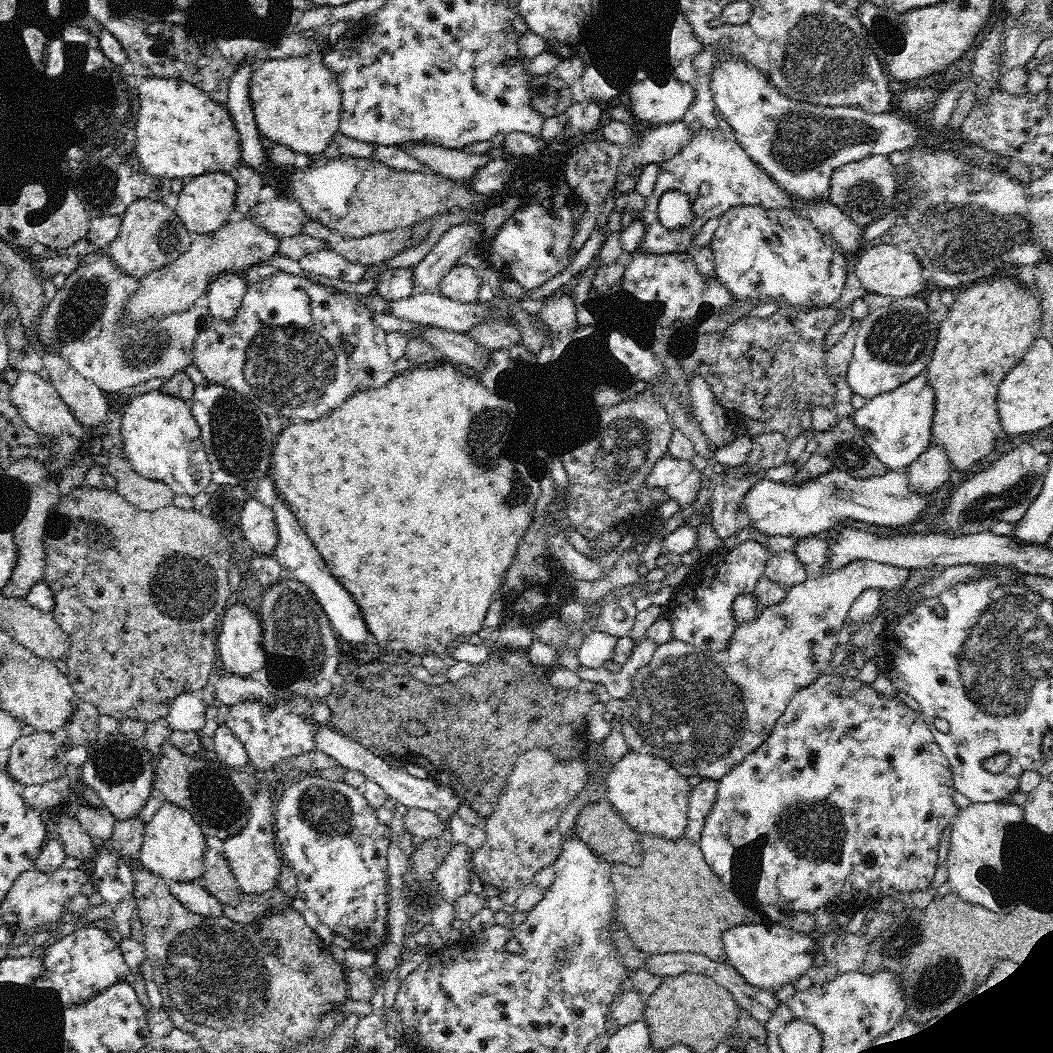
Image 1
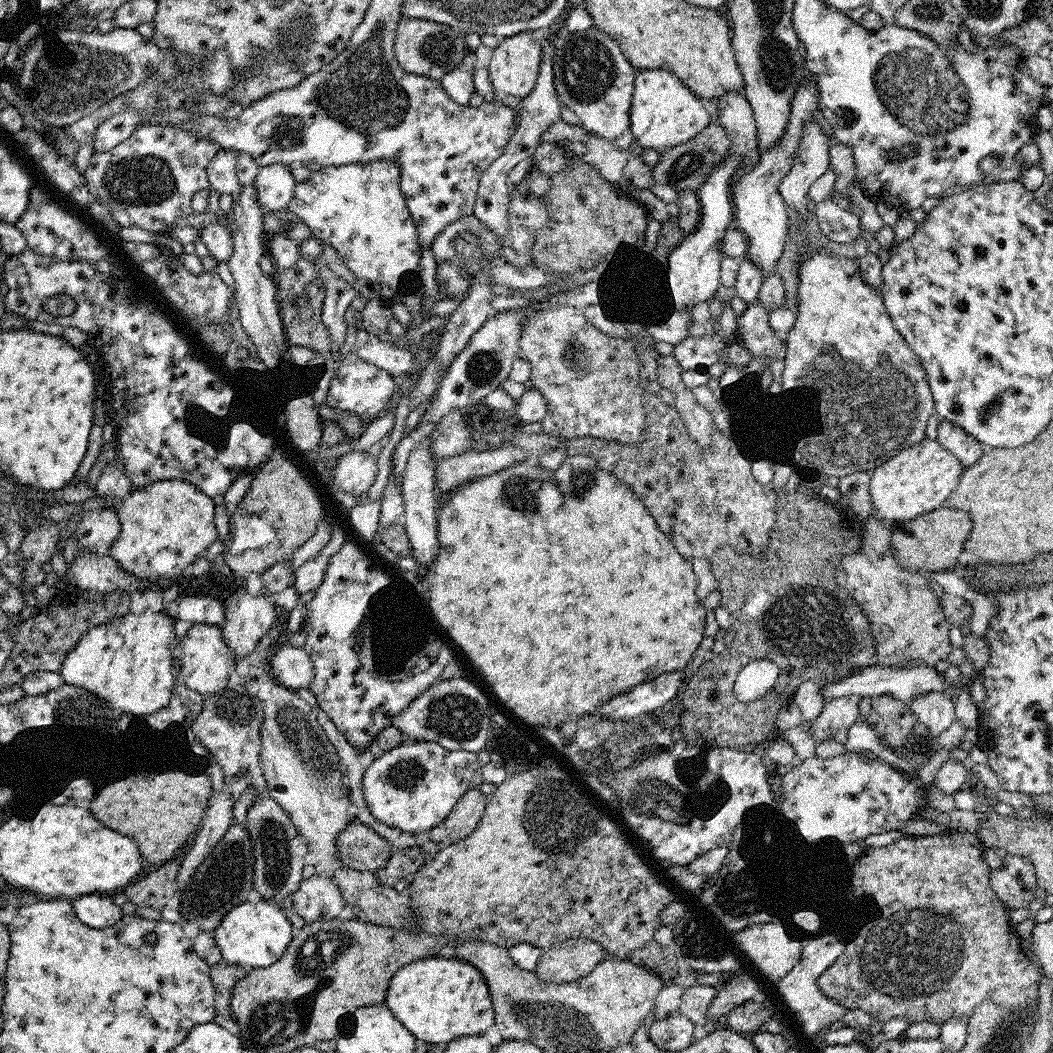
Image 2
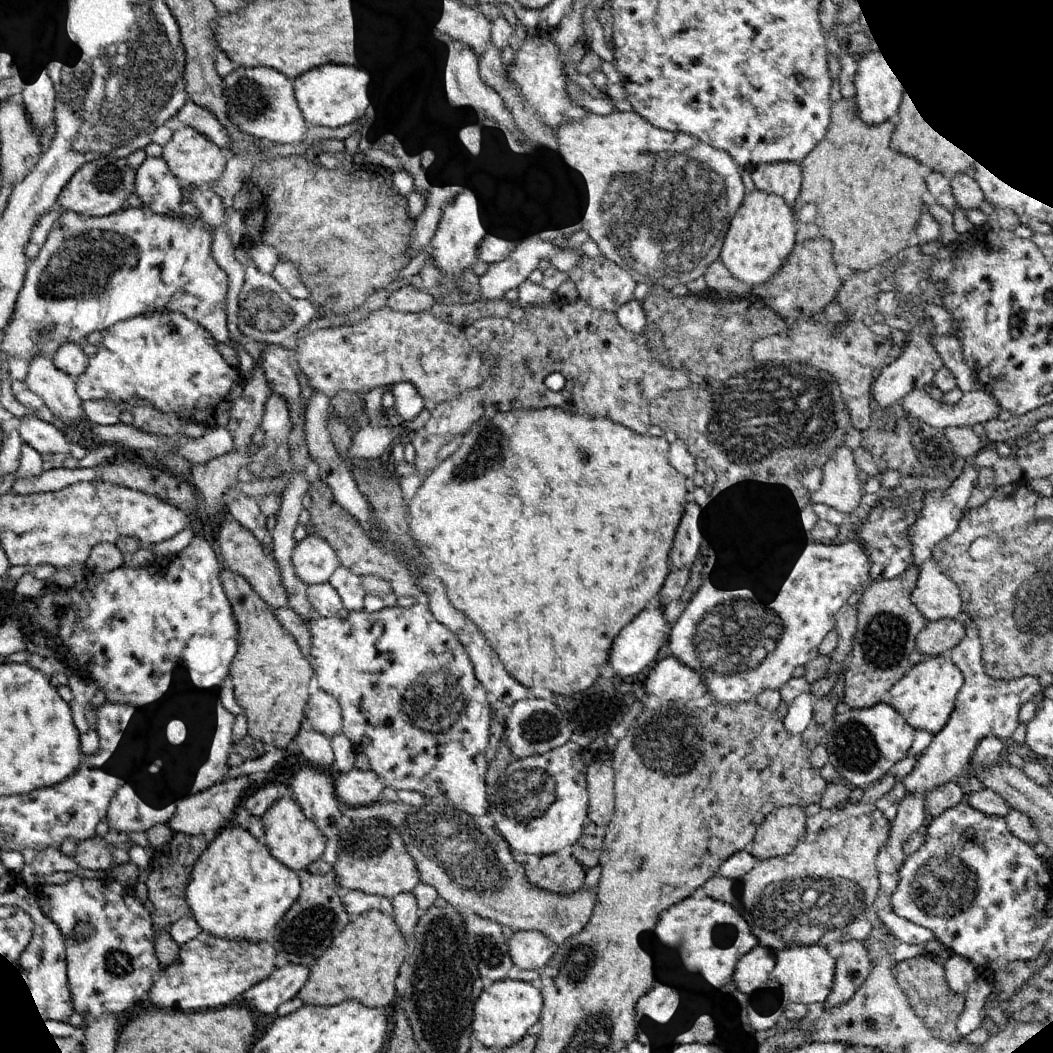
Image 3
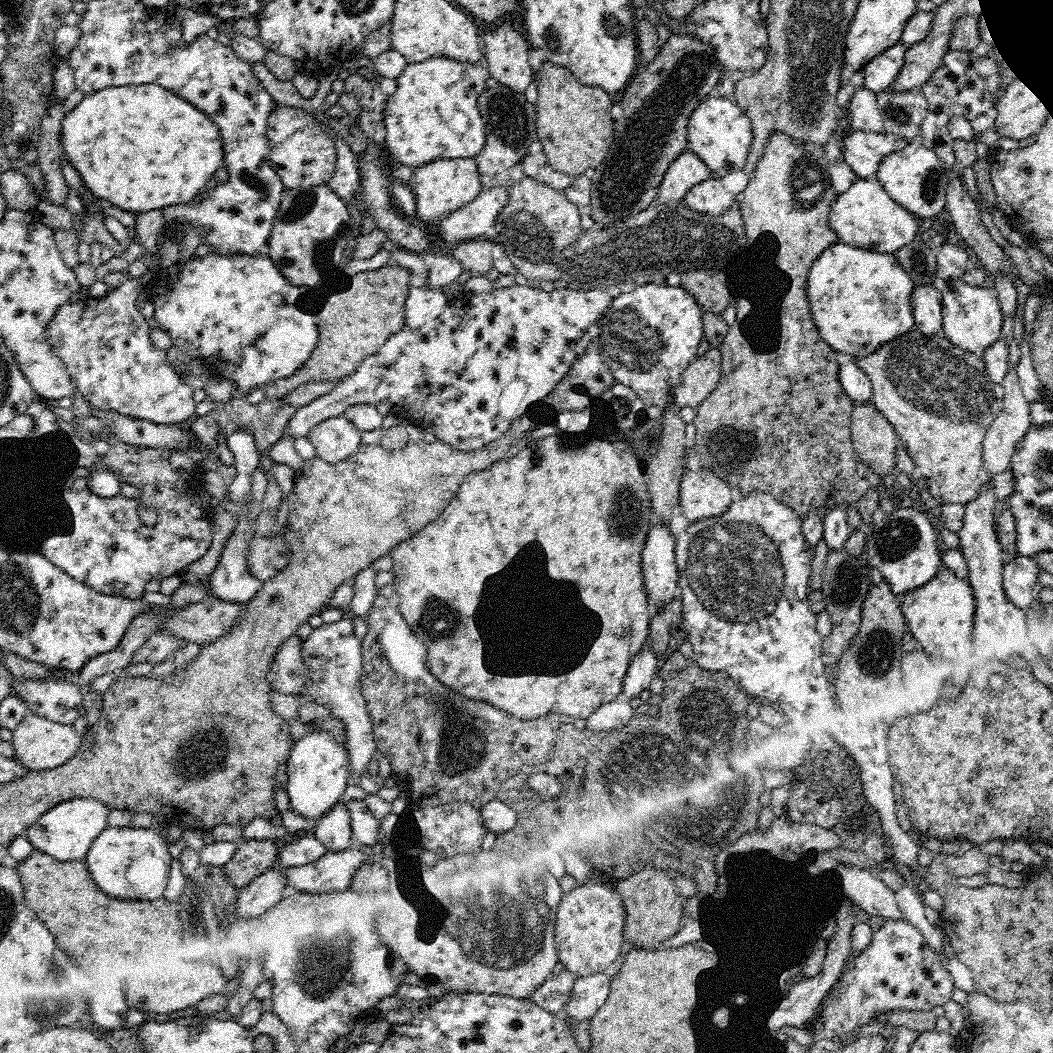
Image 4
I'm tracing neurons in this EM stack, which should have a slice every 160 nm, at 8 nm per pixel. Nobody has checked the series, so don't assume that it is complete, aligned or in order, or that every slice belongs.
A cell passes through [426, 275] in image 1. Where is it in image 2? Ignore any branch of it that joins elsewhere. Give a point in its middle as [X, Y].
[256, 294]

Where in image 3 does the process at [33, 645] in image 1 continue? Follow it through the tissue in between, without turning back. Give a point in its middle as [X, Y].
[777, 836]

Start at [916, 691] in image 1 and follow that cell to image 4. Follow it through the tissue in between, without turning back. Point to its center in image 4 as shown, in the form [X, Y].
[192, 1051]

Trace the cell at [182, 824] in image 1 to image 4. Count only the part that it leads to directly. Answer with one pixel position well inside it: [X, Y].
[940, 614]

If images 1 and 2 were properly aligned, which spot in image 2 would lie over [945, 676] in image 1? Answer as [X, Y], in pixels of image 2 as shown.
[919, 156]

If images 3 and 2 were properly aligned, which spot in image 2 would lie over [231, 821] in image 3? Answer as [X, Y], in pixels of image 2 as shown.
[152, 619]

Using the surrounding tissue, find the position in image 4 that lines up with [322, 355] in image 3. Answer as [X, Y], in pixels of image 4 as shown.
[240, 629]

